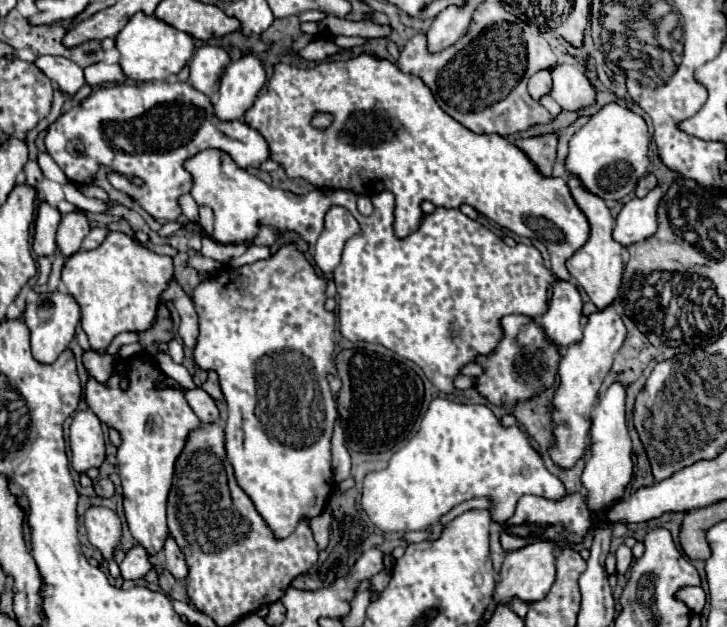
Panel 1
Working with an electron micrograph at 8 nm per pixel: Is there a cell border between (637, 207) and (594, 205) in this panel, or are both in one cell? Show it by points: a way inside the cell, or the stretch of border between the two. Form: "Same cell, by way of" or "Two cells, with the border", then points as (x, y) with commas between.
Two cells, with the border (614, 216), (615, 226), (613, 227), (613, 237), (614, 240), (616, 240), (616, 242), (619, 242), (625, 249)

